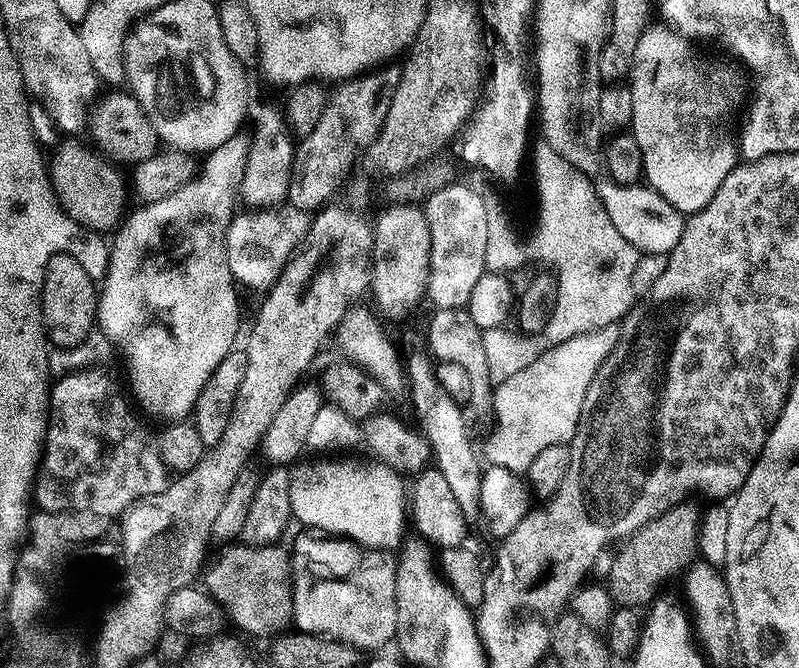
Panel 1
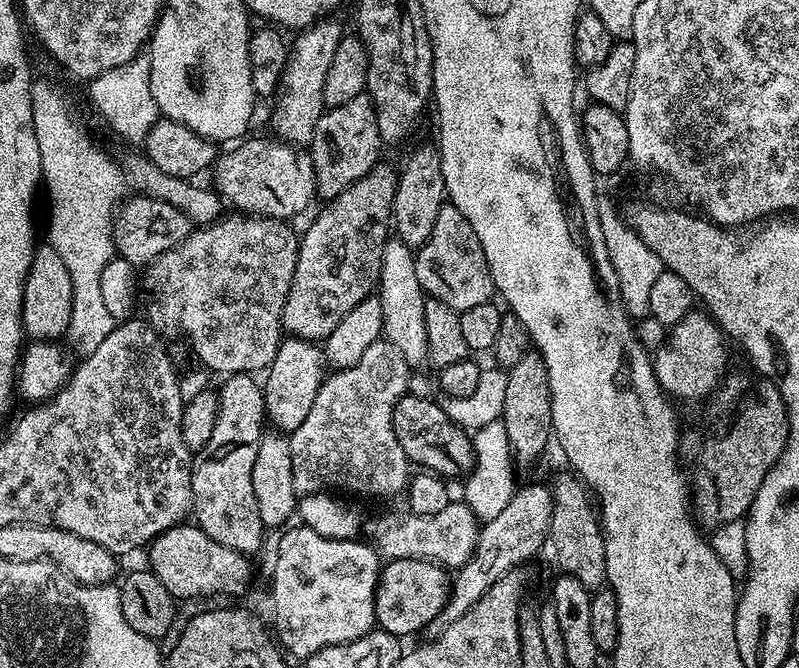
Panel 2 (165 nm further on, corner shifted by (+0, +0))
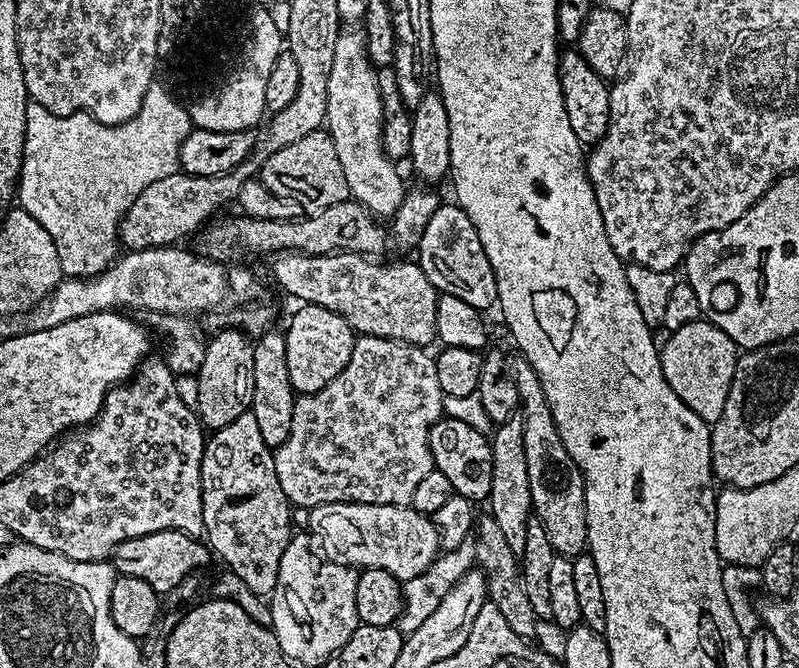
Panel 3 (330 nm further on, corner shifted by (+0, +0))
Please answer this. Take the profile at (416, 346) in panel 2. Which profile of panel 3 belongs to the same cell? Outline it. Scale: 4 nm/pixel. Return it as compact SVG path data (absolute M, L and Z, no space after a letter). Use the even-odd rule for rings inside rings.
M345 29L336 37L334 57L330 66L329 83L326 96L325 129L334 142L342 172L346 175L346 184L351 199L359 202L373 216L390 218L401 205L406 191L397 163L389 159L384 149L383 119L384 111L381 106L381 96L378 90L375 65L368 57L367 44L363 29Z

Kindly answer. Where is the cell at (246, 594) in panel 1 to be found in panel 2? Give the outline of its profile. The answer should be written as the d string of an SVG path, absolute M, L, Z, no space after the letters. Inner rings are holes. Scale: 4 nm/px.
M185 522L176 525L175 528L166 529L162 535L157 536L151 544L147 545L148 552L147 567L166 586L171 596L181 601L192 600L195 596L240 596L248 588L252 580L252 564L245 553L238 550L230 550L230 546L222 546L214 542L214 538L207 536L195 523Z

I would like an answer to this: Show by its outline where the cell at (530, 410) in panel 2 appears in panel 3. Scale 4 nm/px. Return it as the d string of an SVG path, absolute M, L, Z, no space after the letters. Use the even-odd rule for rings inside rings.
M513 418L491 433L494 478L490 482L487 511L498 522L510 550L521 553L526 546L526 526L533 515L530 498L530 470L526 466L526 446L522 446L522 420Z

